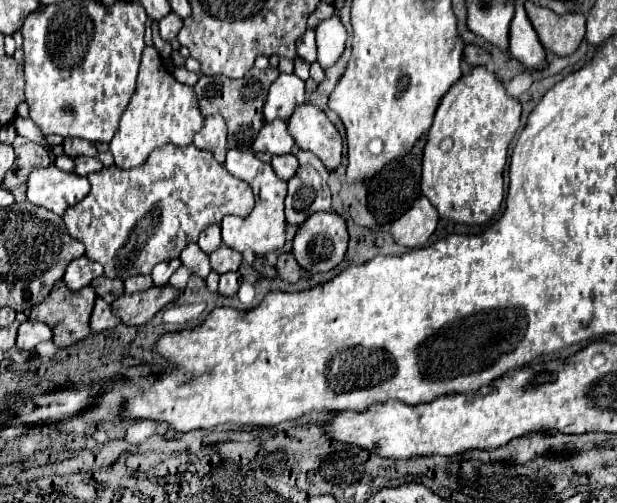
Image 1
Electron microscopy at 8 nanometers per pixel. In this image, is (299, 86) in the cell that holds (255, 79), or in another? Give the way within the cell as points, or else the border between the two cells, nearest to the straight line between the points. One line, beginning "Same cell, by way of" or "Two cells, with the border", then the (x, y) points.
Two cells, with the border (265, 121), (262, 112), (264, 102), (267, 98), (268, 90), (270, 89), (272, 82), (274, 82), (274, 80), (276, 80), (276, 78), (281, 73)

